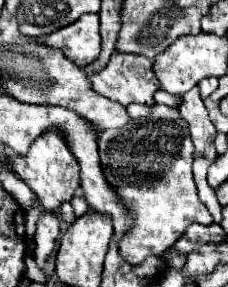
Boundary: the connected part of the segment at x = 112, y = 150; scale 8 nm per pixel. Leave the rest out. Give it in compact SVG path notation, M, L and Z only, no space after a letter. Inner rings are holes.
M162 104L152 106L150 114L144 120L132 120L130 126L122 126L122 130L106 130L98 136L100 146L100 160L104 168L106 180L118 192L122 202L128 206L130 212L136 214L136 224L126 236L122 238L120 252L130 264L140 264L148 256L162 256L190 224L212 224L212 216L206 206L200 202L196 184L192 178L192 156L194 144L190 140L190 132L186 120L180 116L176 108L168 108Z

